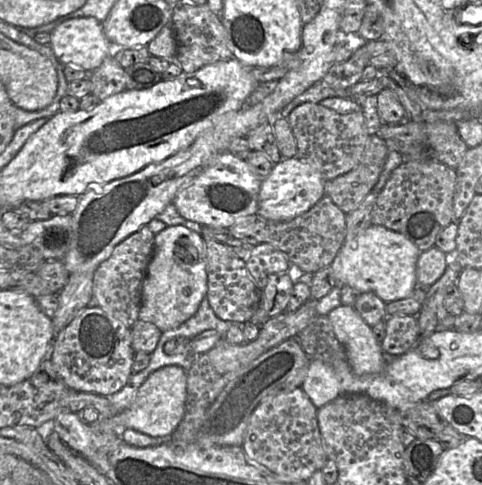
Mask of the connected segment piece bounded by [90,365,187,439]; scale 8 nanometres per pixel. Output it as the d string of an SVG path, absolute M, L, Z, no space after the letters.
M175 365L153 372L140 387L132 405L109 419L91 423L95 432L121 432L134 429L151 437L168 439L175 432L185 414L187 372Z

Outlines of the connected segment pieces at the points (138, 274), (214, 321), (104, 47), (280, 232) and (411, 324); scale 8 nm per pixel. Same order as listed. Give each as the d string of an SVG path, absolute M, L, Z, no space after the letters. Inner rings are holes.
M147 226L121 241L111 256L94 272L93 299L96 306L131 328L139 319L142 302L142 284L154 252L155 234Z
M205 296L197 312L179 327L162 332L158 343L163 344L165 339L169 337L173 337L173 340L179 337L192 339L206 330L216 330L223 339L230 326L233 324L237 323L218 318Z
M78 17L62 22L50 33L50 47L63 65L92 72L112 54L114 48L106 38L102 23L94 17Z
M324 195L307 212L290 221L273 221L256 213L239 219L236 223L230 226L228 230L233 238L244 241L252 246L266 243L283 252L287 256L292 269L295 269L295 278L297 273L307 273L313 275L317 271L331 265L342 244L345 242L345 218L346 214L338 206L336 206L328 196Z
M388 316L386 335L381 343L387 357L399 357L408 352L419 340L416 316Z

